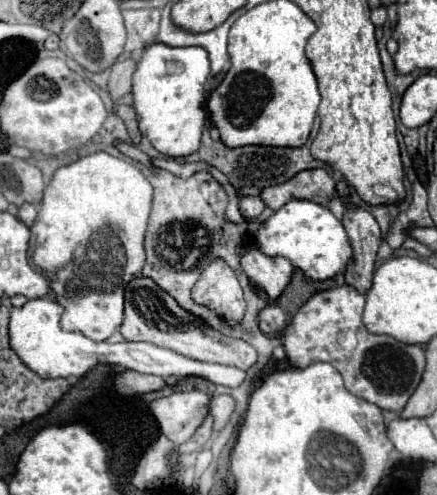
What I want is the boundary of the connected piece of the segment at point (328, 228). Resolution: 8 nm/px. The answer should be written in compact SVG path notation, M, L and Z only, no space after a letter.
M291 200L287 202L281 210L277 210L265 224L263 228L255 234L255 240L259 242L261 250L269 256L285 256L289 258L289 262L293 262L295 268L301 268L303 274L311 280L327 280L333 278L335 274L343 272L347 268L347 264L351 262L351 246L347 240L347 234L341 226L341 222L331 214L331 210L327 206L309 202L309 200Z

